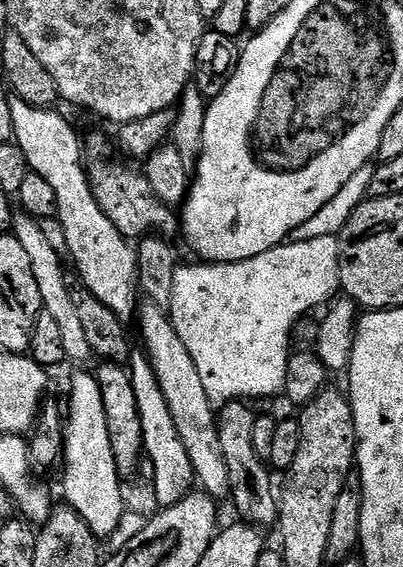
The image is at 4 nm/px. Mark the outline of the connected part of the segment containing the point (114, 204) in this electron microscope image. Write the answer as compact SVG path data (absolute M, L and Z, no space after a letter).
M92 132L88 138L86 136L86 156L89 161L93 160L93 164L91 162L87 165L88 180L102 213L106 214L118 231L132 242L153 234L159 234L164 238L172 238L175 232L177 235L177 213L156 197L147 175L141 169L139 172L136 168L119 168L116 164L107 164L104 159L111 152L112 148L102 133Z

